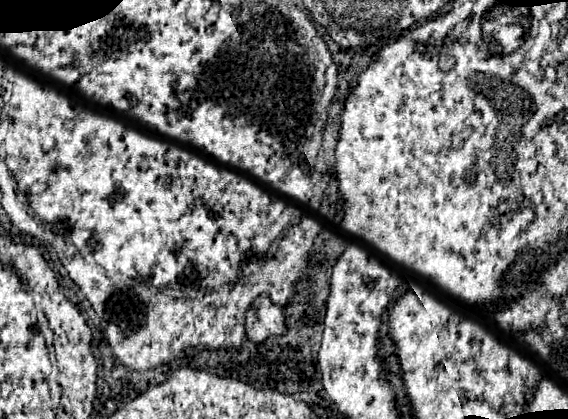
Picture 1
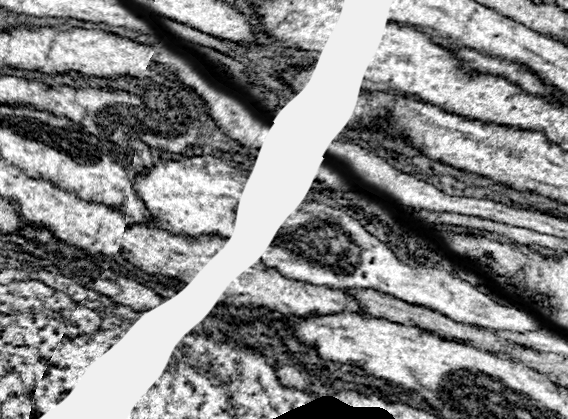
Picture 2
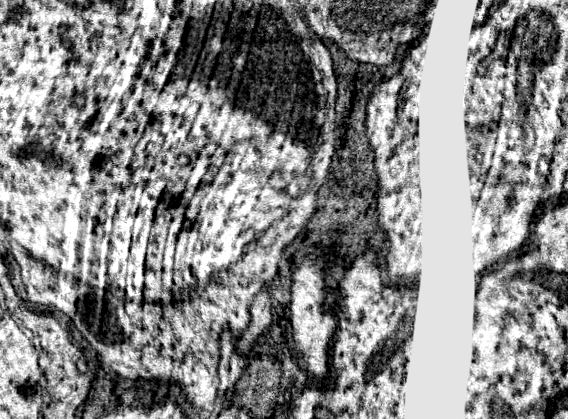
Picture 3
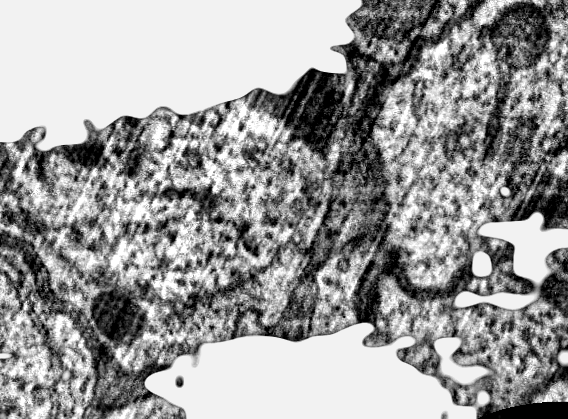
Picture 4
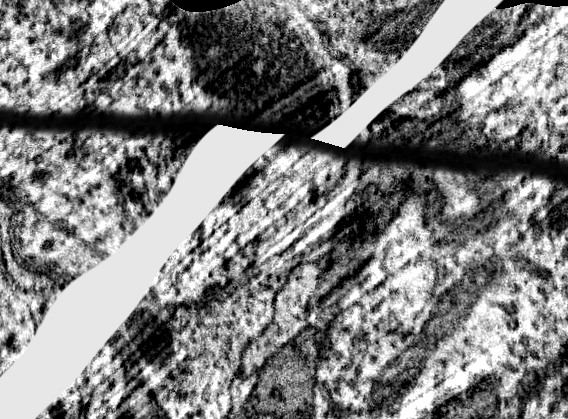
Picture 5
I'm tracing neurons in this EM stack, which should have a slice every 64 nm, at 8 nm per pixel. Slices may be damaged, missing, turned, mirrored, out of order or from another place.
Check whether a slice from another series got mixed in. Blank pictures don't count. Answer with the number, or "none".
2

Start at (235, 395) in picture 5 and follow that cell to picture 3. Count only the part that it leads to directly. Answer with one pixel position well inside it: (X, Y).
(231, 369)

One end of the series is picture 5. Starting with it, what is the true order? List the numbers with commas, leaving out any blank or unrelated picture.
5, 3, 4, 1

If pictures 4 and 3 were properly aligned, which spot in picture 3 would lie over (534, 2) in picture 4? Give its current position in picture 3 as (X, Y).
(548, 4)

